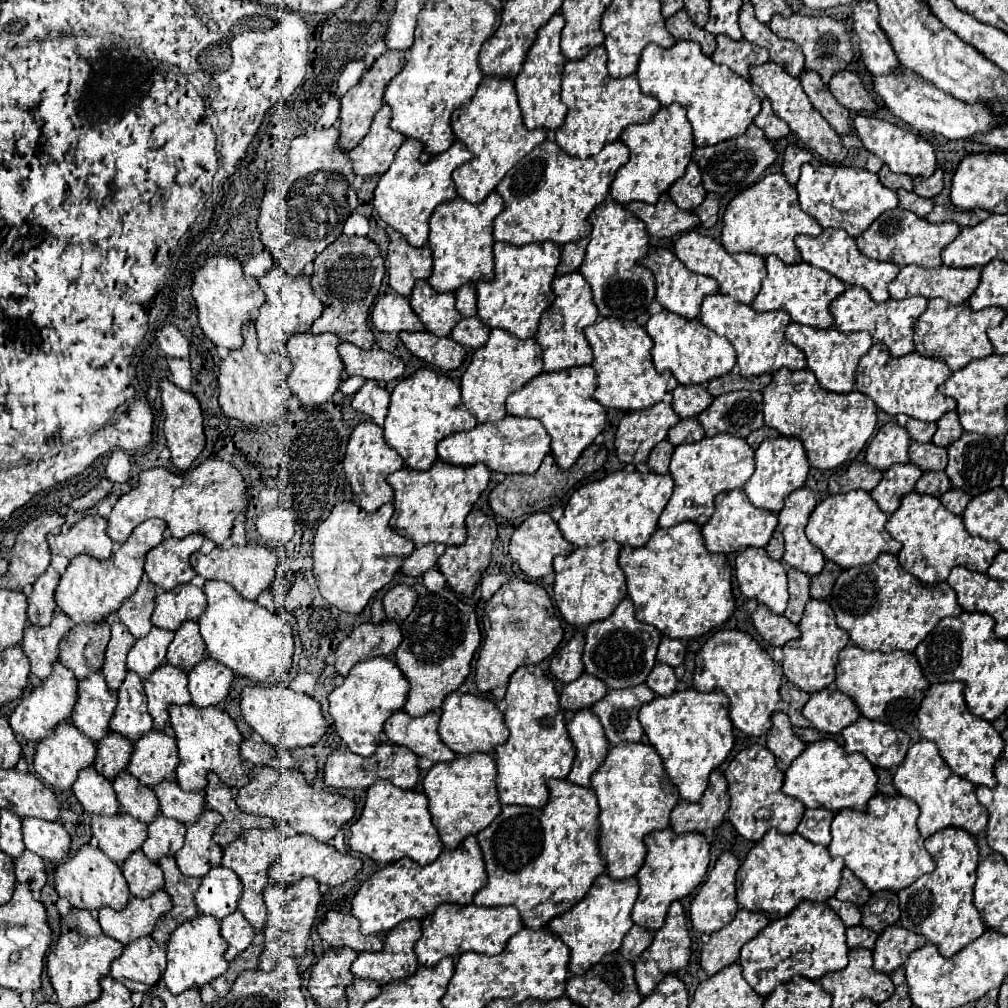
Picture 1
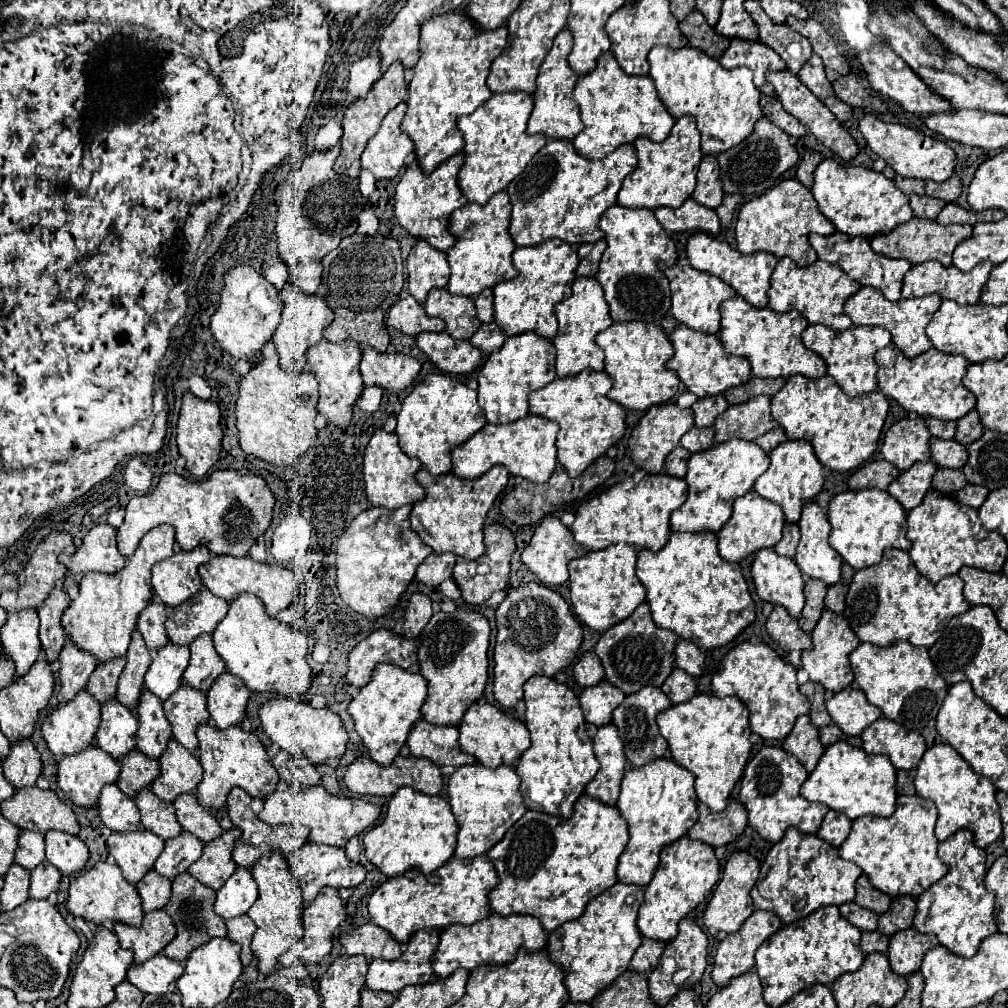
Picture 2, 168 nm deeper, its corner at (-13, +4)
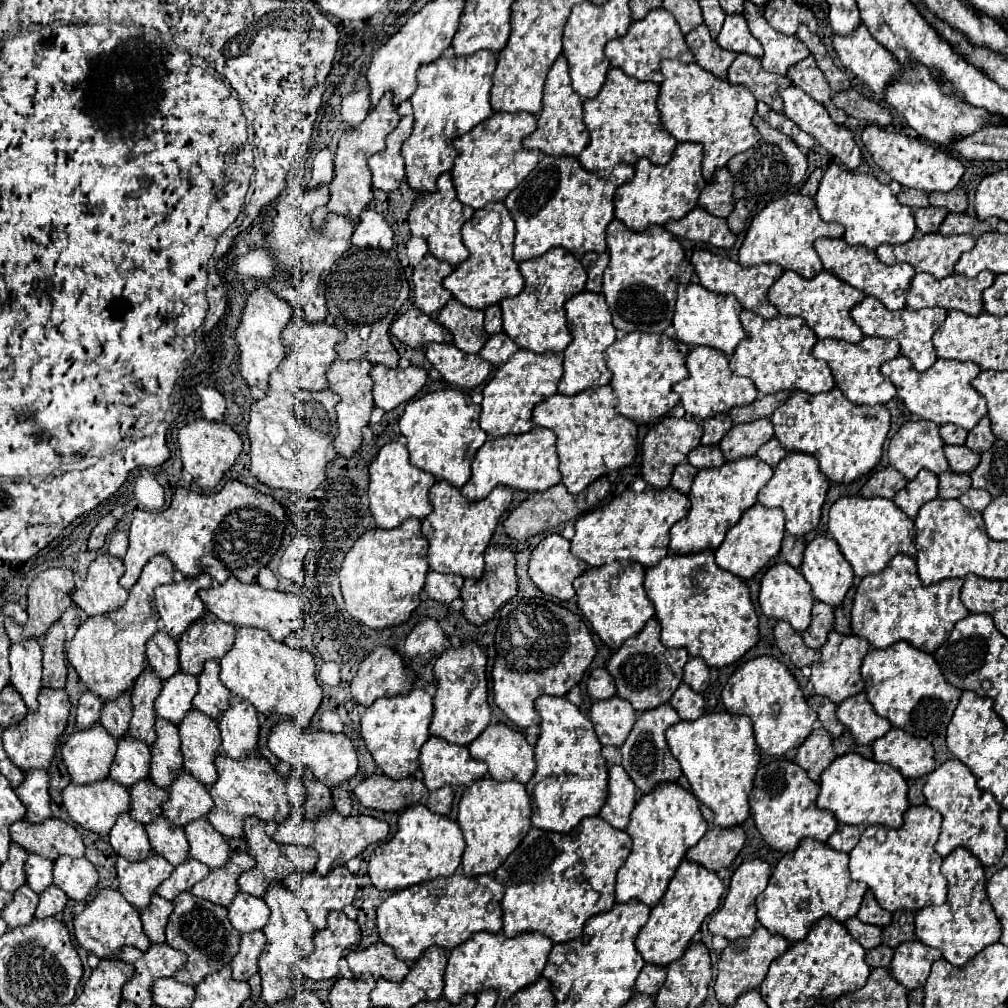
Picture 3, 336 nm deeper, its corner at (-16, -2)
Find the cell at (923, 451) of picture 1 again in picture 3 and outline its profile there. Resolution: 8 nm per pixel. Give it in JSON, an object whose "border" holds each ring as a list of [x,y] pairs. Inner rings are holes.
{"border":[[[946,446],[944,452],[946,452],[946,458],[950,462],[950,470],[952,472],[964,472],[964,474],[968,474],[980,462],[980,454],[972,452],[966,446]]]}

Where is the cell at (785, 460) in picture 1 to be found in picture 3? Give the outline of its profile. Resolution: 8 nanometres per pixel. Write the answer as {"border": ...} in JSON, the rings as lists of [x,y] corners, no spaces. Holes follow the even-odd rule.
{"border":[[[788,454],[774,468],[772,480],[758,492],[758,502],[766,508],[782,508],[786,514],[786,530],[792,536],[804,536],[816,530],[820,522],[822,504],[828,492],[828,478],[820,472],[816,458],[810,454]]]}

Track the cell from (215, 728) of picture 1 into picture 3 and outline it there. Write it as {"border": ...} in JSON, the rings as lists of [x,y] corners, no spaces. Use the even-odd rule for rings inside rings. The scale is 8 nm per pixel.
{"border":[[[228,756],[216,758],[216,770],[218,770],[218,782],[210,788],[210,796],[214,800],[212,814],[206,816],[206,820],[226,838],[244,838],[244,820],[248,816],[256,816],[264,822],[284,822],[286,816],[290,816],[290,798],[286,794],[286,782],[284,778],[264,760],[264,758],[246,758],[244,762],[236,762]]]}

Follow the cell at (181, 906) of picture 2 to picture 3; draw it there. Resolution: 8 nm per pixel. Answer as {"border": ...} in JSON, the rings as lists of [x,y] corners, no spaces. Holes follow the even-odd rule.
{"border":[[[184,892],[174,900],[174,912],[166,928],[166,944],[184,952],[188,958],[184,970],[178,970],[174,978],[182,984],[198,986],[208,974],[214,974],[232,962],[232,958],[238,954],[240,934],[230,924],[226,908]]]}

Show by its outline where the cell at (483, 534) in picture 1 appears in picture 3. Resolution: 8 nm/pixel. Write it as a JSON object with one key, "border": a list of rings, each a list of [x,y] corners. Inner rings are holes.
{"border":[[[488,546],[486,550],[486,568],[484,568],[484,578],[474,580],[466,578],[464,580],[464,590],[462,590],[462,600],[464,600],[464,616],[470,624],[480,626],[486,624],[488,620],[494,618],[494,614],[516,596],[518,592],[518,582],[516,582],[516,560],[514,552],[504,548],[504,546]]]}

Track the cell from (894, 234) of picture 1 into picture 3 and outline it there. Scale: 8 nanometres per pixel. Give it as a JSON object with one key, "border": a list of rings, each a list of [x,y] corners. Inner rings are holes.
{"border":[[[922,234],[920,238],[912,238],[910,242],[906,244],[900,244],[900,246],[892,246],[892,244],[884,244],[876,250],[878,258],[884,262],[884,264],[898,264],[898,262],[906,262],[906,264],[912,264],[916,268],[916,272],[928,272],[932,274],[934,278],[946,278],[954,272],[954,264],[958,262],[958,258],[972,250],[976,244],[976,240],[968,234],[954,234],[954,236],[942,236],[942,234]]]}

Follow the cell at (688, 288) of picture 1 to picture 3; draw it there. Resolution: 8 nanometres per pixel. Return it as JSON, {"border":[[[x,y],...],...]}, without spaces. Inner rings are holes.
{"border":[[[698,282],[678,286],[678,300],[672,322],[676,328],[676,340],[684,342],[686,346],[710,346],[724,352],[726,356],[732,356],[736,346],[746,338],[740,322],[740,312],[742,306],[736,302],[736,298],[712,294],[710,290],[704,290],[704,286],[700,286]]]}

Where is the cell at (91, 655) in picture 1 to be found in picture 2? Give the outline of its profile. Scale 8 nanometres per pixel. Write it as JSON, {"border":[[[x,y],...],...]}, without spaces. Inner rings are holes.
{"border":[[[117,656],[115,660],[107,660],[107,662],[99,662],[97,668],[93,670],[91,678],[89,678],[89,684],[87,684],[87,690],[95,696],[95,700],[99,702],[105,702],[109,696],[115,696],[115,690],[117,690],[117,680],[119,680],[119,674],[125,666],[125,658],[123,656]]]}

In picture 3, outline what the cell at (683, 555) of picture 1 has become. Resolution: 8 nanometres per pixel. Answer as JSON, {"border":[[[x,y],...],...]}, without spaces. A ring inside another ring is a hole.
{"border":[[[704,550],[698,554],[668,554],[660,560],[660,564],[646,570],[644,580],[646,596],[656,606],[656,618],[662,624],[662,644],[666,648],[686,648],[690,656],[702,658],[712,668],[724,668],[742,658],[752,646],[758,644],[758,616],[750,600],[750,590],[740,582],[738,576],[718,568],[712,550]]]}

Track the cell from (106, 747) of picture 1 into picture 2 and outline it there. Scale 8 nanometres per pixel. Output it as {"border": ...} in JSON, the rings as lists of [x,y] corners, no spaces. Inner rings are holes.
{"border":[[[133,750],[119,760],[121,774],[117,778],[117,786],[127,794],[135,796],[137,790],[149,786],[159,776],[159,762],[145,756],[141,750]]]}

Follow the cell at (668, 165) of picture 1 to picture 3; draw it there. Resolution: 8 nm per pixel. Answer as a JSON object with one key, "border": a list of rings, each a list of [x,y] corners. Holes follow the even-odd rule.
{"border":[[[682,142],[674,150],[674,158],[666,166],[656,166],[648,158],[636,162],[634,178],[624,182],[614,196],[616,218],[628,230],[644,232],[652,224],[666,224],[668,220],[684,218],[696,204],[702,188],[706,186],[700,170],[702,150],[694,142]]]}

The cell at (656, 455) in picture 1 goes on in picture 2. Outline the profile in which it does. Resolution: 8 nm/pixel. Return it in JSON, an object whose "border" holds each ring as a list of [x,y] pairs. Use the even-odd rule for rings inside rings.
{"border":[[[677,446],[667,458],[665,458],[665,472],[669,476],[677,476],[683,478],[685,470],[687,470],[687,460],[689,460],[691,452],[687,452],[683,446]]]}

